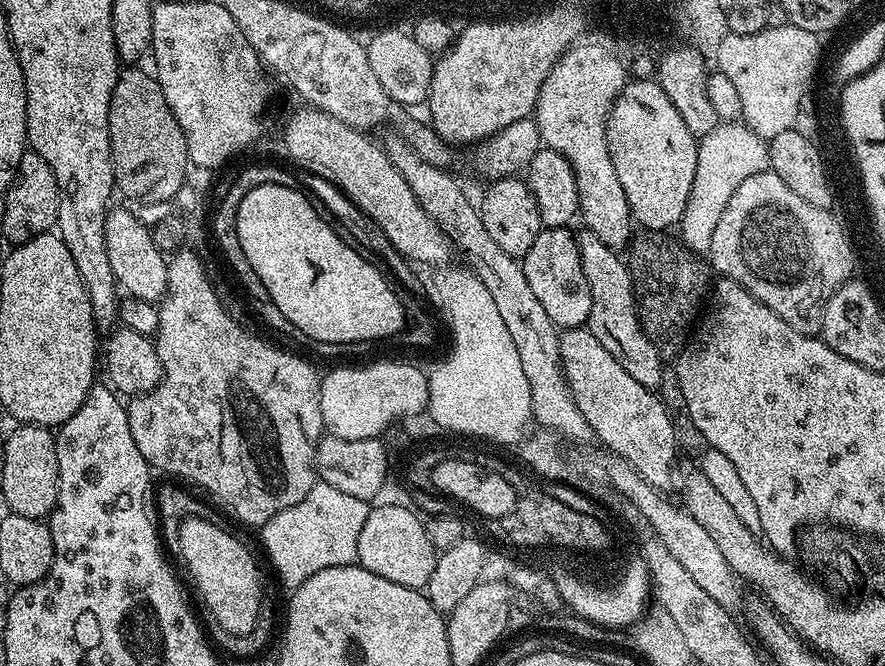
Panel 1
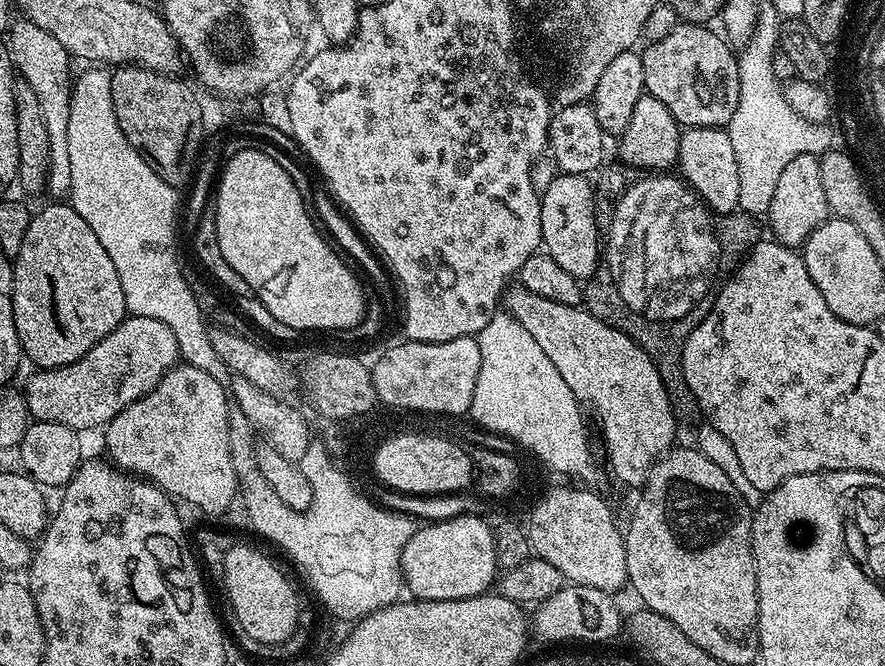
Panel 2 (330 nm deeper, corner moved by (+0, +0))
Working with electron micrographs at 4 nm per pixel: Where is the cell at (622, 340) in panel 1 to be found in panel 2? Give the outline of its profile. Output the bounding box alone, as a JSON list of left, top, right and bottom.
[540,174,602,282]

